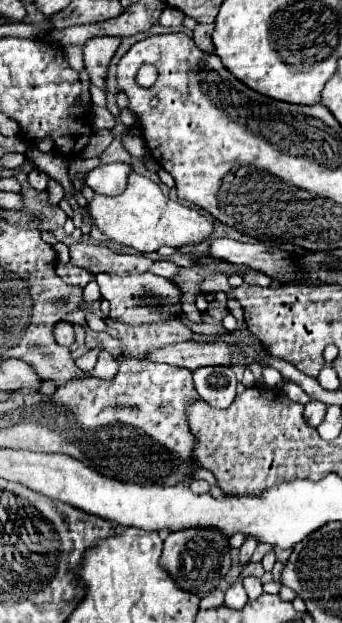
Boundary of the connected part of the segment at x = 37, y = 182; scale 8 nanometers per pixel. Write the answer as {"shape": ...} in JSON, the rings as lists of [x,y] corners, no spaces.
{"shape":[[[32,169],[32,171],[28,173],[28,183],[30,183],[34,189],[38,189],[38,191],[46,191],[48,175],[42,173],[42,171],[38,171],[38,169]]]}

